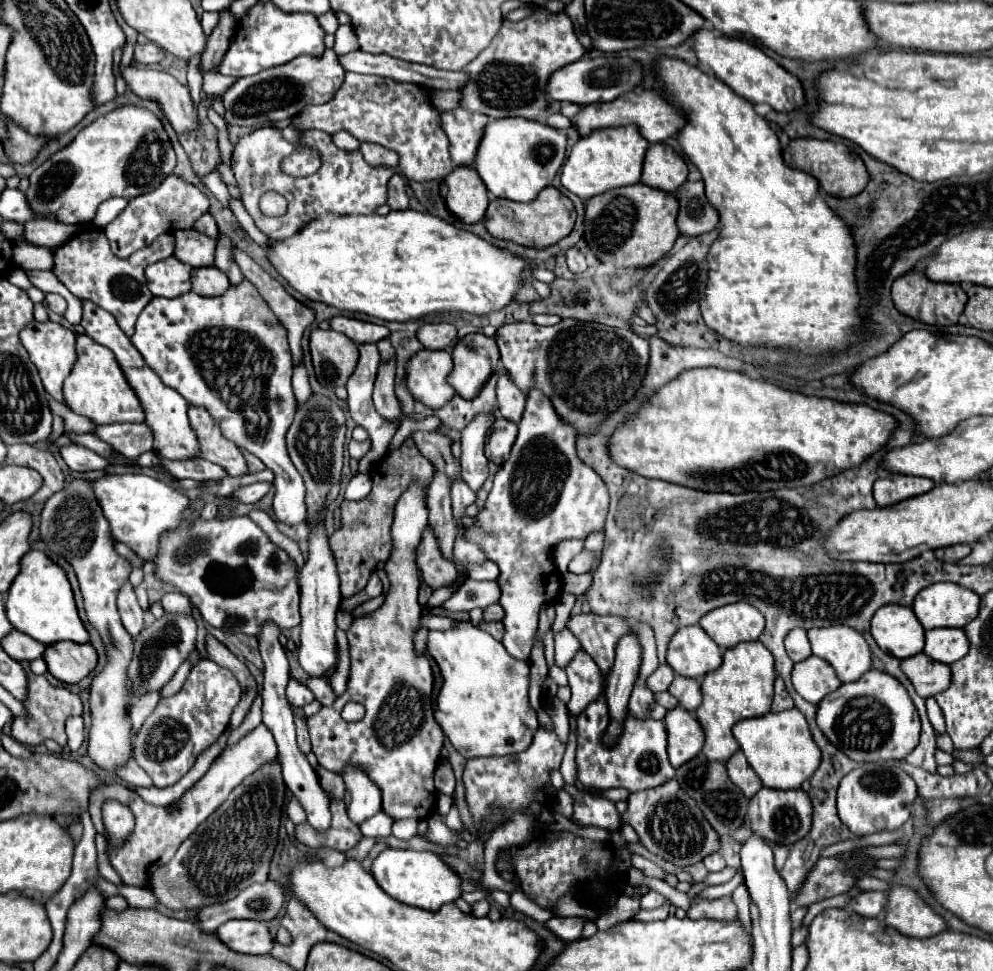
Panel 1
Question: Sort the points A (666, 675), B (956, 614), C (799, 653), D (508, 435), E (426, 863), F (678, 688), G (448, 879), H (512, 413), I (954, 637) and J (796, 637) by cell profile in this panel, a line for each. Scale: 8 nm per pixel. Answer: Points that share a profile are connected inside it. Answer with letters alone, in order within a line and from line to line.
A
B
C J
D
E G
F
H
I

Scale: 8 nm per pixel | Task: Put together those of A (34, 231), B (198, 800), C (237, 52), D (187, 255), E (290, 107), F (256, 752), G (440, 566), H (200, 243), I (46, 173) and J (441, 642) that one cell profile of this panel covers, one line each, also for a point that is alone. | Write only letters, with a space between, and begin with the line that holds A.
A
B F
C
D H
E
G
I
J

